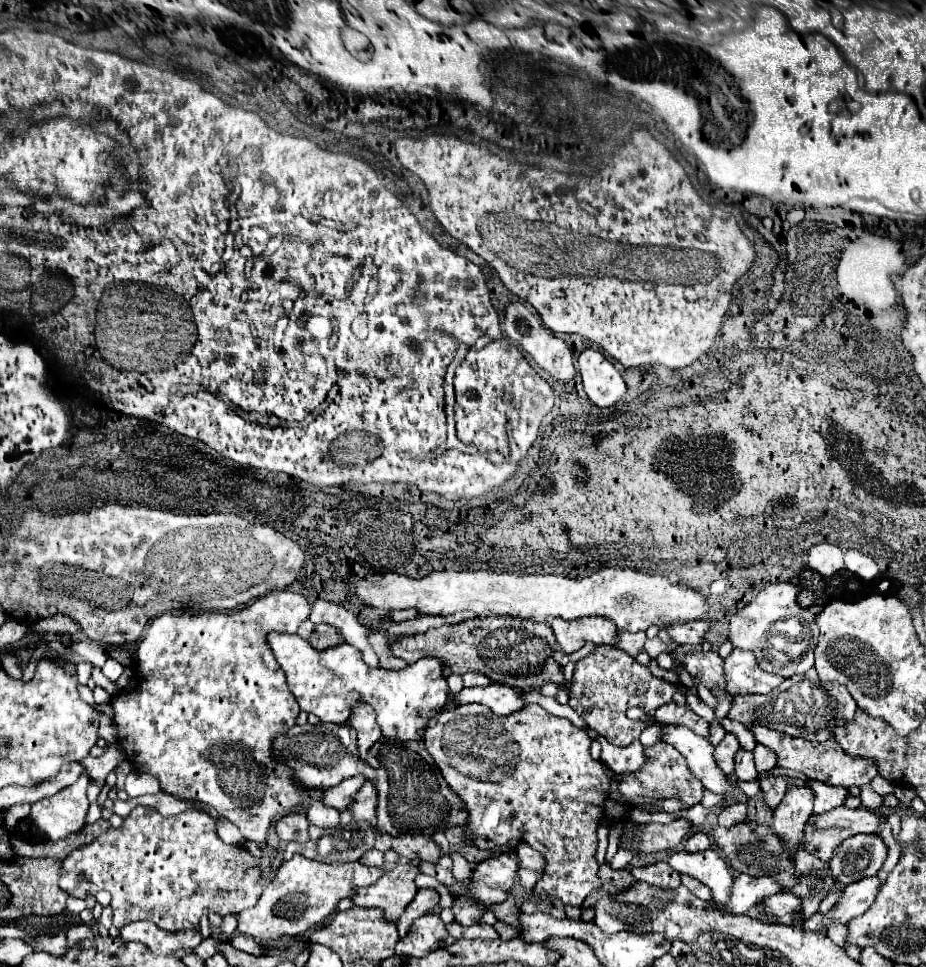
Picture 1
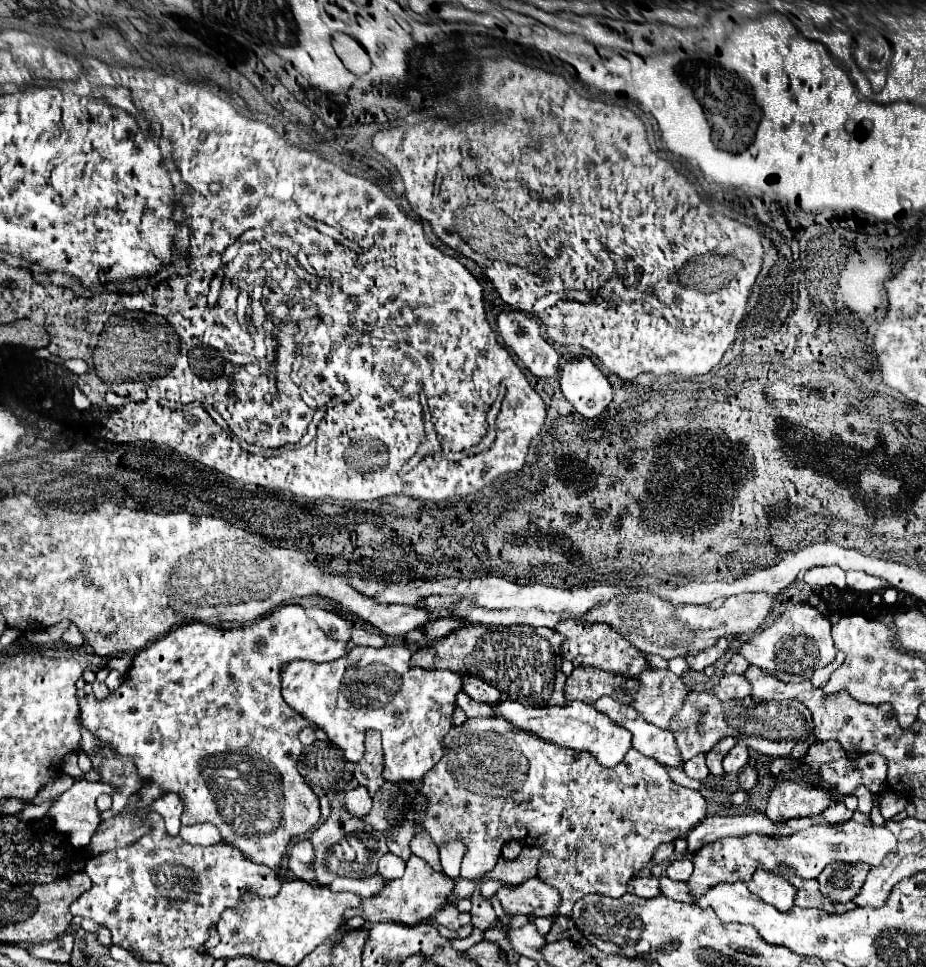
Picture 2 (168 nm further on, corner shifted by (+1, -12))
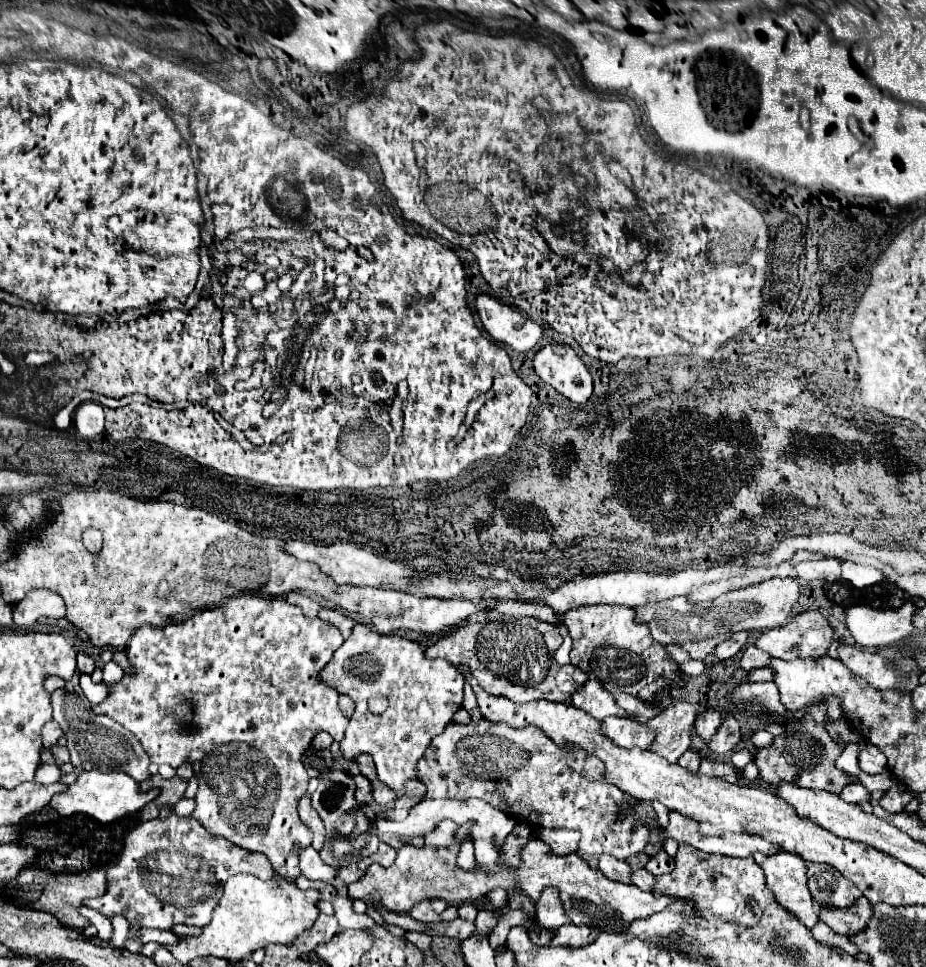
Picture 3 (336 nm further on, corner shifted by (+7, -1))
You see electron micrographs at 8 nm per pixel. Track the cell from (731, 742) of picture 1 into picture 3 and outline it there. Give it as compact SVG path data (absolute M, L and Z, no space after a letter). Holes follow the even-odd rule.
M709 711L709 715L701 715L701 719L697 719L697 723L695 723L697 735L705 743L711 741L711 737L717 733L719 727L721 727L721 715L717 711Z

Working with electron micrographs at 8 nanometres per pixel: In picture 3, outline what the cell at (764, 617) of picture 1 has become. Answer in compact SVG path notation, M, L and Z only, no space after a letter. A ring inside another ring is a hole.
M817 609L815 611L801 611L801 613L791 615L785 625L761 633L755 639L755 647L763 649L765 653L769 653L771 657L777 657L777 659L823 657L831 645L831 635L833 635L833 629L831 629L829 621L821 615L821 611L817 611Z

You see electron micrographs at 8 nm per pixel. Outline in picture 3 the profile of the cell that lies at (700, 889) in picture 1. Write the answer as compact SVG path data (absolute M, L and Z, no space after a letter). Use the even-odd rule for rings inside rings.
M637 869L633 873L633 883L641 889L647 889L647 891L653 891L655 885L657 885L657 877L651 875L651 873L645 873L645 869Z

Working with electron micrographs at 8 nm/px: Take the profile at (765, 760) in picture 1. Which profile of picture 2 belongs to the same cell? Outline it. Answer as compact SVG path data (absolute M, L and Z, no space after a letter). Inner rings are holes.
M745 766L741 770L741 774L737 776L737 784L743 788L743 790L751 790L755 784L757 784L757 770L751 768L751 766Z

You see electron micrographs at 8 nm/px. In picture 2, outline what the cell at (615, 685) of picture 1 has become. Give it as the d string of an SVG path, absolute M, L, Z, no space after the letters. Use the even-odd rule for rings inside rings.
M575 668L565 682L565 698L569 702L581 700L593 704L601 696L611 696L623 704L631 704L631 698L639 686L639 680L627 680L593 668Z

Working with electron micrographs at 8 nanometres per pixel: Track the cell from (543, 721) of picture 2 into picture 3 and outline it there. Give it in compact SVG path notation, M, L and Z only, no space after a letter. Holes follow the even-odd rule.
M607 717L601 721L599 727L601 735L609 737L615 745L623 749L647 749L649 743L653 741L653 731L645 727L645 723L637 723L631 719L621 719L621 717Z

